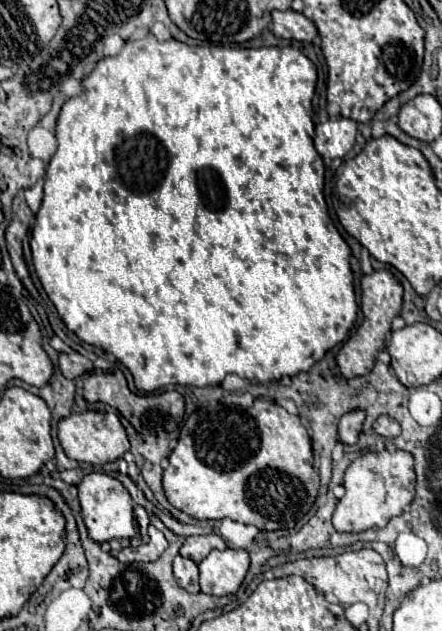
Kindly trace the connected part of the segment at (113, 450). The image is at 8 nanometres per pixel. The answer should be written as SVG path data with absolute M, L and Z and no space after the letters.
M85 411L85 413L73 413L59 421L57 429L59 443L69 459L85 461L85 463L109 463L115 459L121 459L125 451L129 451L129 439L125 433L125 427L121 425L119 417L113 411Z

